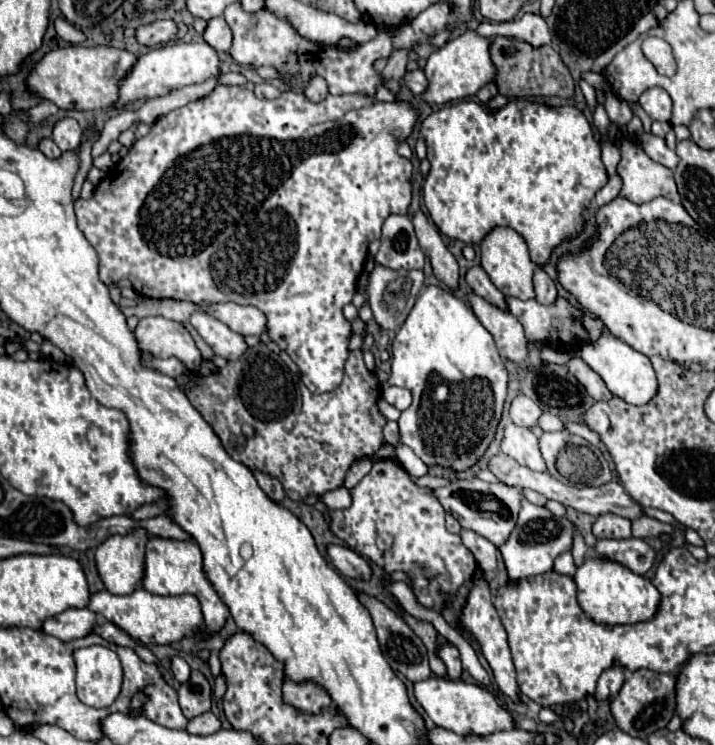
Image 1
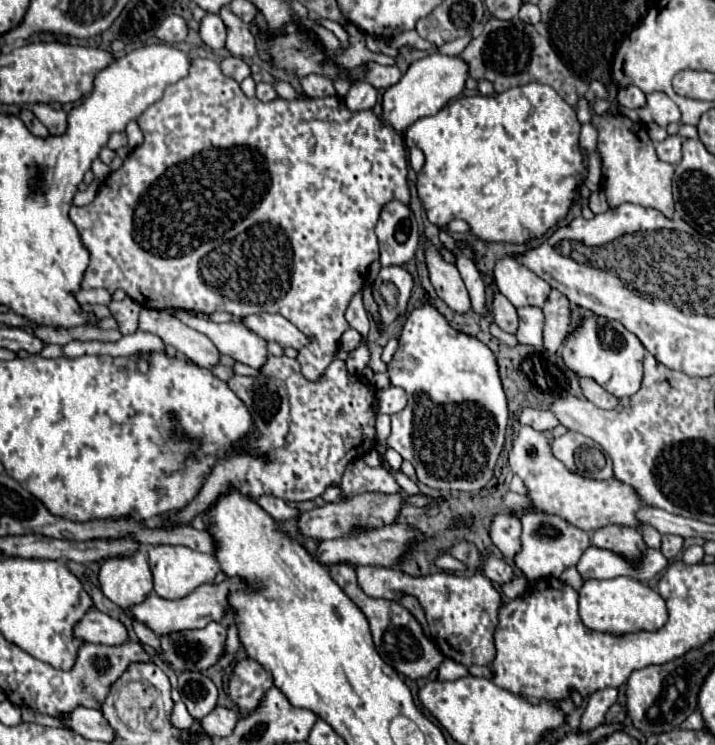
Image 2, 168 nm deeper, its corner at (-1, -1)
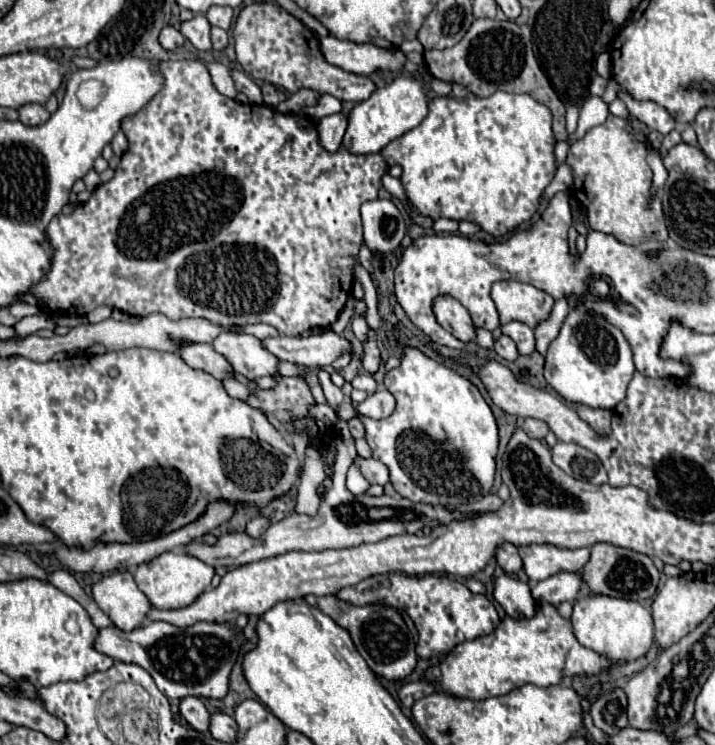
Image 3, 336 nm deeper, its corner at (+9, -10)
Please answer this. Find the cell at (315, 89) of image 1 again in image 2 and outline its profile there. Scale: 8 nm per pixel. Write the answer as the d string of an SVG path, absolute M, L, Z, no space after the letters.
M309 74L305 78L301 78L301 86L303 86L303 92L309 96L309 98L327 98L327 96L335 96L335 88L333 88L333 82L325 76L319 76L319 74Z

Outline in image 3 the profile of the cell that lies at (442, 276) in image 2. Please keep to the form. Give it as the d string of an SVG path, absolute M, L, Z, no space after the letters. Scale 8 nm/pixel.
M437 295L433 299L433 313L435 313L437 323L443 329L447 329L451 335L461 339L463 343L475 339L473 321L469 317L469 311L465 311L465 307L457 299L449 295Z

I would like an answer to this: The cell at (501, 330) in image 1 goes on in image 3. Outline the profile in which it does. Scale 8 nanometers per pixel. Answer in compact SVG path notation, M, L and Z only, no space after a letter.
M475 327L475 343L483 349L493 349L493 335L487 329Z

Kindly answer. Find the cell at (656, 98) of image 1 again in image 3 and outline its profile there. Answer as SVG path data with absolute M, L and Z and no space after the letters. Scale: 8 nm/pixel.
M620 92L618 97L627 103L629 111L637 119L641 119L651 131L659 131L661 135L667 135L669 131L675 129L675 119L663 107L659 107L657 103L653 103L653 101L635 101L635 99L631 99L630 95L623 92Z

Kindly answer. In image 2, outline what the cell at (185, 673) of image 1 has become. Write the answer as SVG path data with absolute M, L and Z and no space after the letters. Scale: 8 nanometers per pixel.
M129 616L129 620L131 620L131 626L133 626L133 630L135 630L135 634L137 634L137 638L139 638L141 642L145 642L145 644L149 644L149 646L153 646L153 648L159 648L157 634L155 634L149 626L141 624L141 622L135 620L133 616Z

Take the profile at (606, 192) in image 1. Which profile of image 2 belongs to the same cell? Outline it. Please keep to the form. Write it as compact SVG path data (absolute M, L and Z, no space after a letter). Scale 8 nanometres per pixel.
M597 190L597 192L593 192L593 194L591 194L588 205L593 214L601 214L603 210L609 210L609 206L607 206L607 200L605 200L605 194L603 194L601 190Z

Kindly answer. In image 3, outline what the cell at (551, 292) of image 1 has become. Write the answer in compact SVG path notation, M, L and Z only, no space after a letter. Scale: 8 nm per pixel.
M559 299L559 301L555 301L555 305L553 305L553 309L551 309L549 317L547 317L547 319L543 319L543 321L535 327L537 351L539 351L541 355L545 355L545 353L547 353L547 347L549 347L549 345L551 345L551 341L559 335L559 329L561 329L561 325L563 325L563 321L565 321L567 313L569 313L568 300Z

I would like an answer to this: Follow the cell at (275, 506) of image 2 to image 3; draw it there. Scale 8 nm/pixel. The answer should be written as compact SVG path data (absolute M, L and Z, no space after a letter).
M259 515L259 517L253 517L249 523L247 523L247 533L249 535L263 535L271 525L271 519L265 517L265 515Z

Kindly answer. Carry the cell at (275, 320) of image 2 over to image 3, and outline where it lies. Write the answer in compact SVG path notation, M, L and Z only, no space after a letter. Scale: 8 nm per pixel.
M329 331L311 337L277 335L277 337L267 337L261 343L277 359L285 359L289 363L297 363L305 367L327 367L343 351L351 349L351 343L345 337Z

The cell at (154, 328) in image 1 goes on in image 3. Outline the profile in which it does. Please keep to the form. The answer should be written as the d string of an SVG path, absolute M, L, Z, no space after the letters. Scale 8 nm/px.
M183 341L179 343L179 357L193 369L201 369L215 379L225 379L231 377L231 365L223 355L217 355L211 345L207 343L189 343Z

